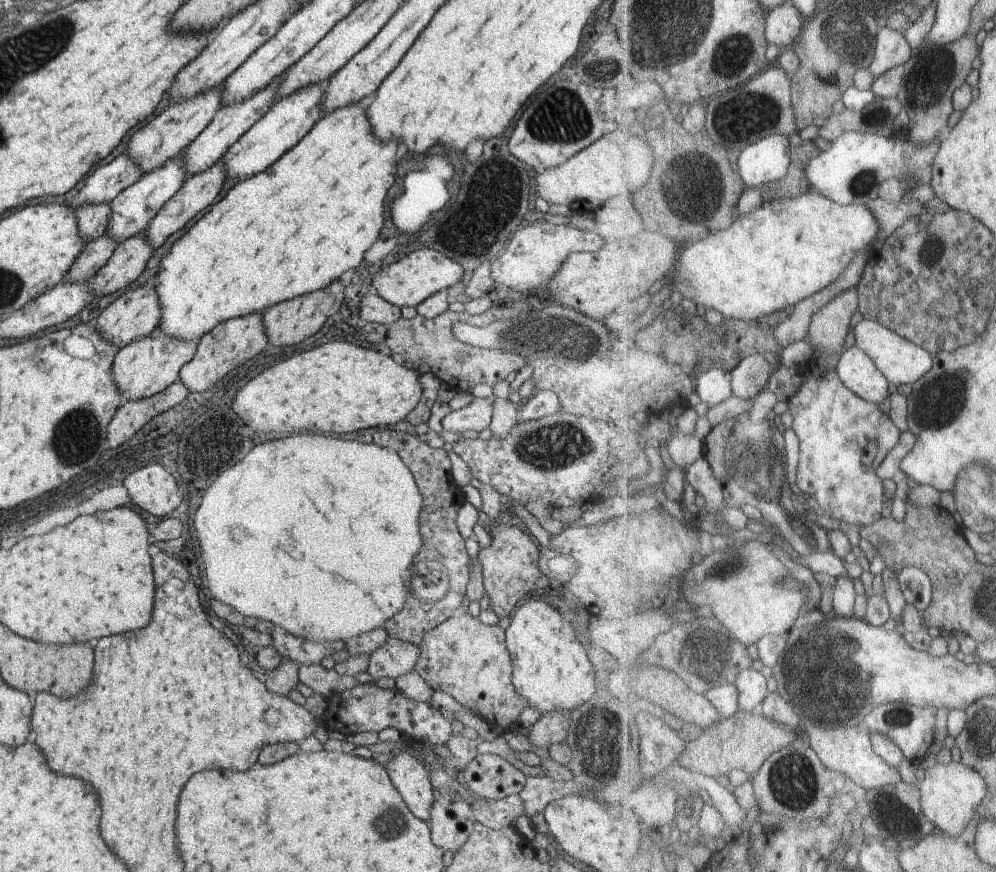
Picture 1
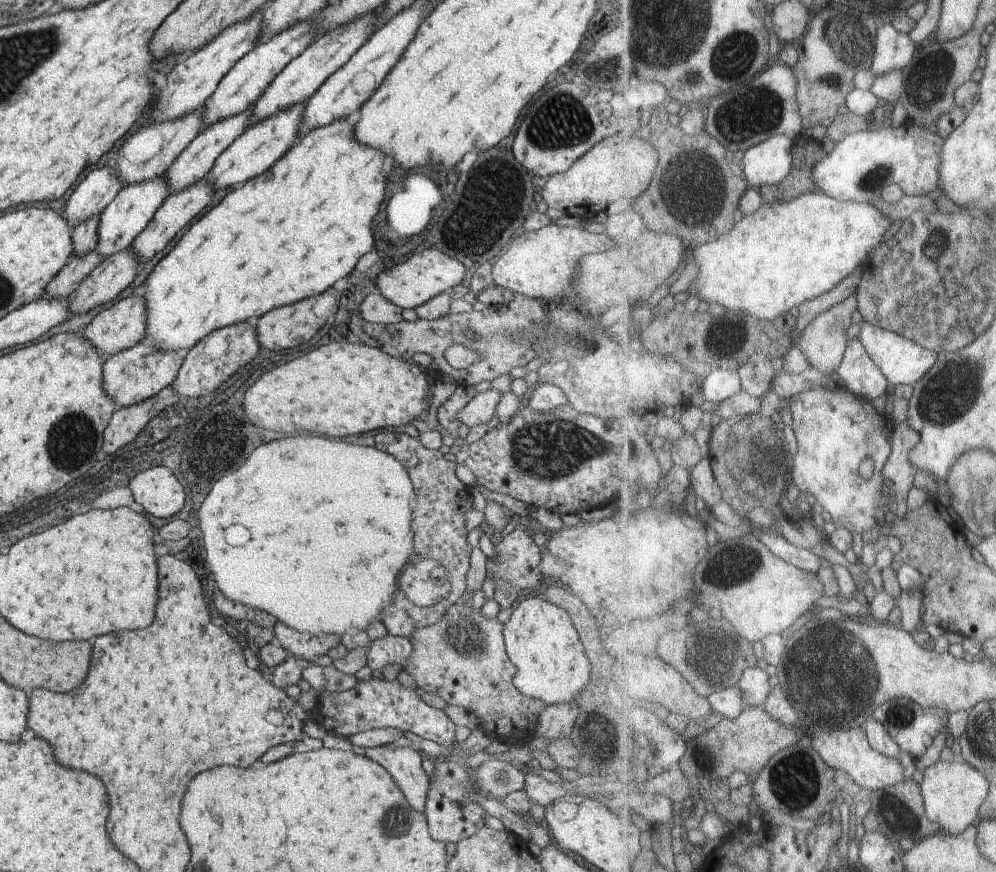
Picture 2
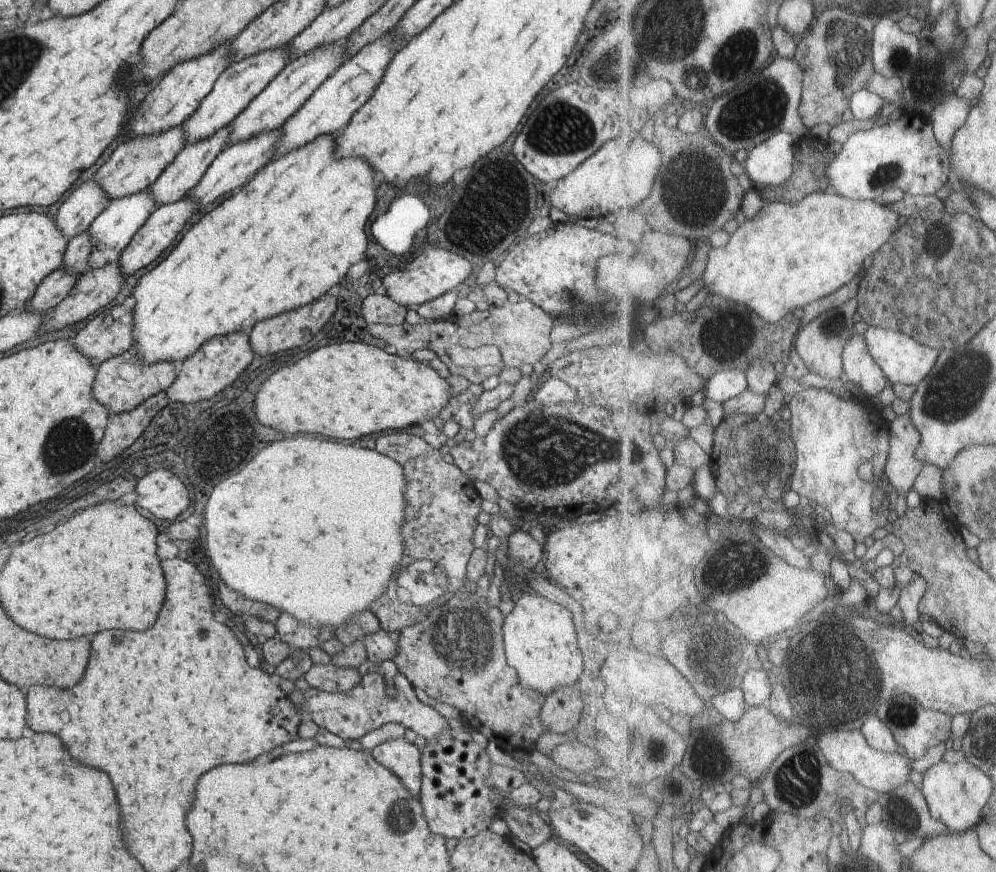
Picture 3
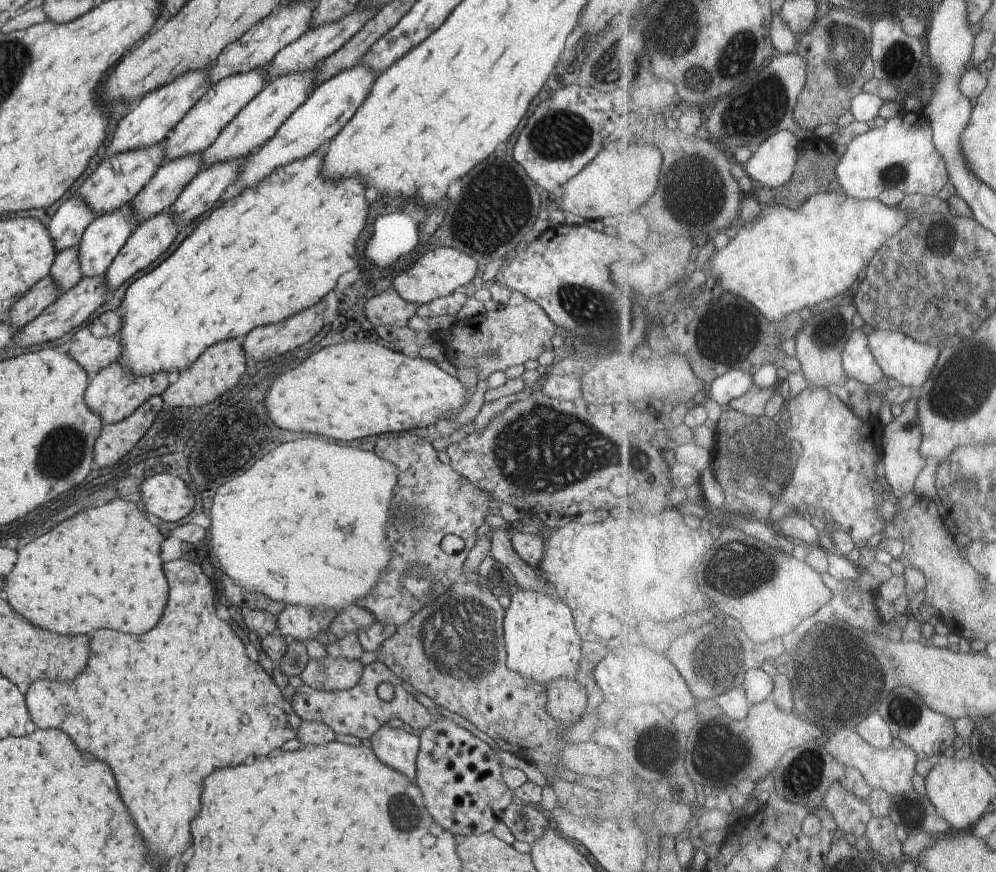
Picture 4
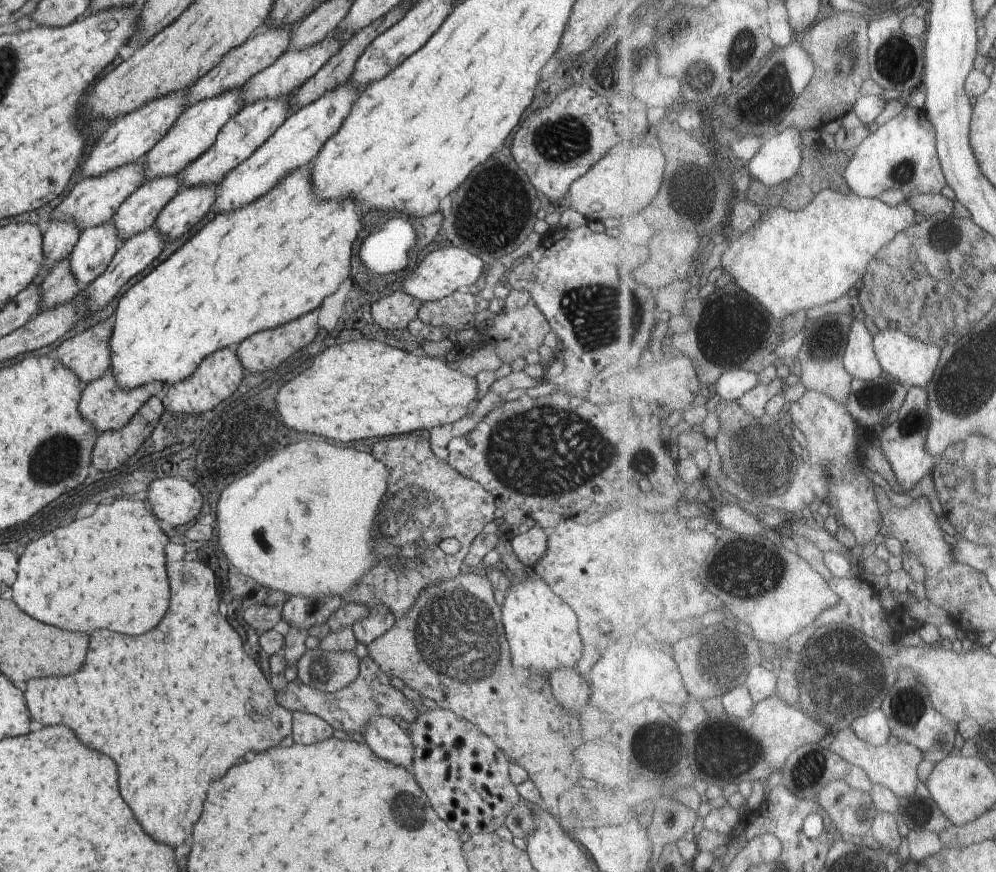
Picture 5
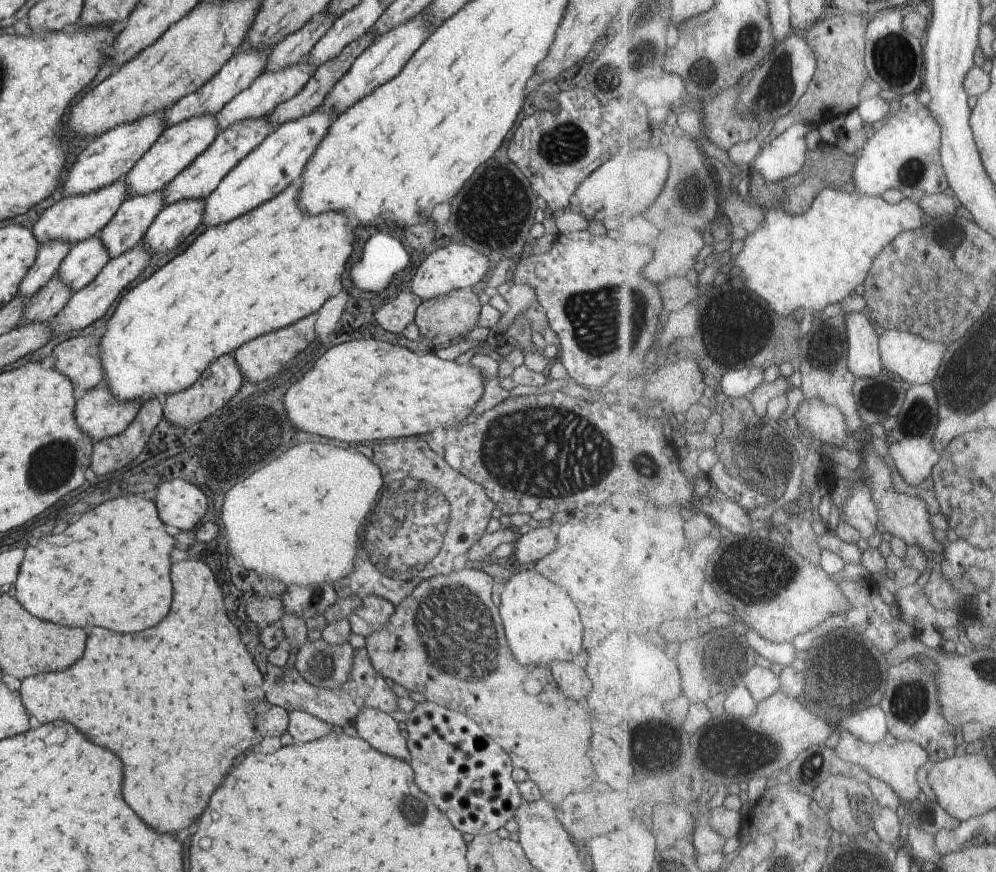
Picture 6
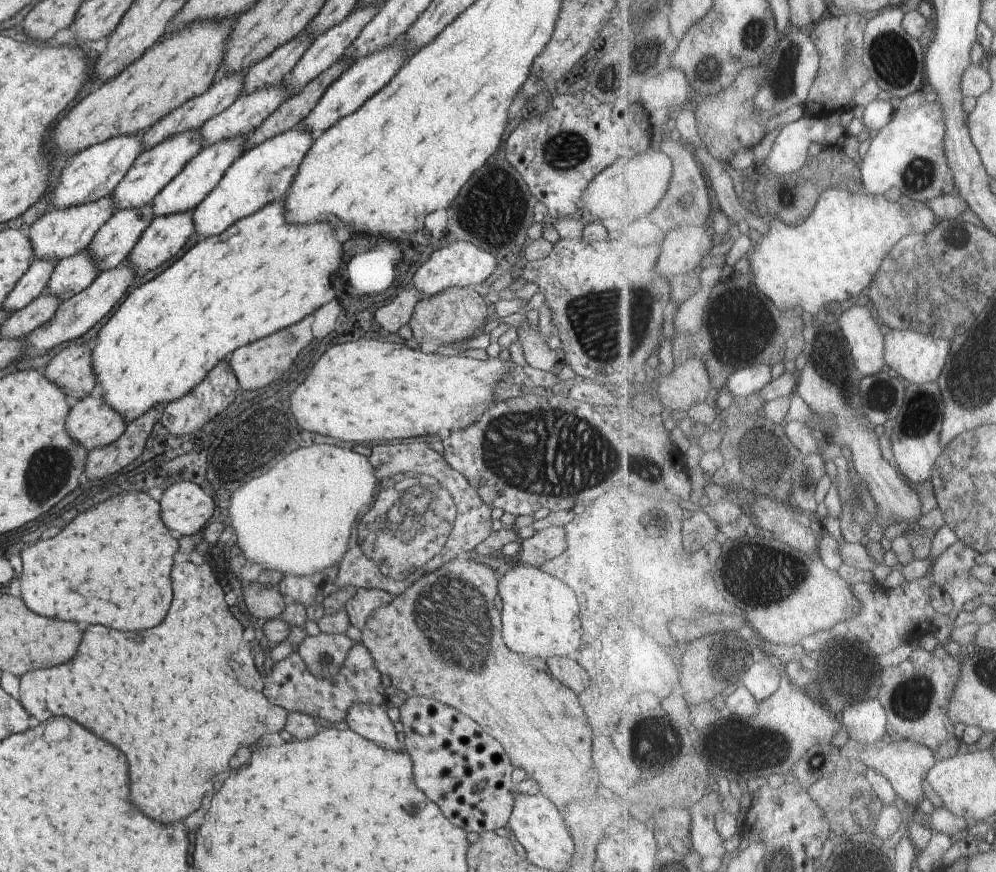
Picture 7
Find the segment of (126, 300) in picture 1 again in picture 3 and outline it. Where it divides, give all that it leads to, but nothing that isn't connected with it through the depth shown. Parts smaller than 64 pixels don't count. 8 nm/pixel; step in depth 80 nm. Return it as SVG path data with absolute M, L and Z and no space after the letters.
M121 305L107 308L84 325L74 329L71 343L94 366L123 354L132 346L130 311Z

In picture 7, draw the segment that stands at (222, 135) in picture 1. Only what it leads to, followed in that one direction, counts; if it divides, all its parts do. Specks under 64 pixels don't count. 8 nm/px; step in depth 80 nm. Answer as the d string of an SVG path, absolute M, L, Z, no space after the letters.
M149 204L139 209L117 211L99 227L86 246L97 274L108 271L125 260L151 218L153 216Z

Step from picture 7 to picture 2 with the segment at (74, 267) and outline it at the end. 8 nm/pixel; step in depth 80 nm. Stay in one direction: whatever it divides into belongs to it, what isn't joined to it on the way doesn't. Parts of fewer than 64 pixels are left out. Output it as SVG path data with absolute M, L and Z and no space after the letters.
M164 174L161 177L154 178L139 184L125 186L119 189L113 200L105 205L100 211L98 223L96 226L96 245L94 251L100 256L105 257L114 255L120 250L127 250L131 241L145 228L145 225L151 220L157 207L169 196L166 192L168 185Z

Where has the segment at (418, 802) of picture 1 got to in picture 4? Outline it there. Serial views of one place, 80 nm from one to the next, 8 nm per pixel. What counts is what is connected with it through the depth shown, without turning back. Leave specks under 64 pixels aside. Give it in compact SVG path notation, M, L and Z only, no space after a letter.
M383 723L376 731L370 732L368 739L371 750L383 764L389 765L414 782L418 751L416 732L405 732Z

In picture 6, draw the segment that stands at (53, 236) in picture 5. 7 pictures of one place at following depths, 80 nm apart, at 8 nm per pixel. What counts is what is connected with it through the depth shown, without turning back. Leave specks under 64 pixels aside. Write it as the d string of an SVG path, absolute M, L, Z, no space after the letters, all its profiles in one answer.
M52 241L39 246L33 264L19 281L16 296L28 299L34 295L55 274L70 246L61 241Z

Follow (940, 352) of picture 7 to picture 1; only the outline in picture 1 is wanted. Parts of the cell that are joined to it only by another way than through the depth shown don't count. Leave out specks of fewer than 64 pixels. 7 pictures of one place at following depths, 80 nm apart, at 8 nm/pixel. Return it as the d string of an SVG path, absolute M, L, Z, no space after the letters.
M863 318L853 330L856 336L855 344L873 358L877 366L880 366L881 372L889 378L895 388L920 381L936 362L935 356L925 347L897 334L893 329L886 327L879 321Z

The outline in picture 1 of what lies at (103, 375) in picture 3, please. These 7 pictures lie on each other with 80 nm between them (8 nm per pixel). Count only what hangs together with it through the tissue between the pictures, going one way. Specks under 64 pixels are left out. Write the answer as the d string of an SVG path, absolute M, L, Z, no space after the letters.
M157 327L151 334L118 349L111 361L110 378L113 379L122 402L153 396L177 381L179 369L192 357L195 349L194 342L178 341L165 336Z

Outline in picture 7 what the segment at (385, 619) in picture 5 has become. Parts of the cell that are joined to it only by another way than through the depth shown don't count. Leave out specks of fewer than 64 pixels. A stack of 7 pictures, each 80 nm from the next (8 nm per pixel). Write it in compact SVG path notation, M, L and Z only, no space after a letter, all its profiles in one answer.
M359 587L351 597L344 600L342 607L347 613L348 622L360 630L366 618L373 614L372 610L387 606L391 599L392 596L384 590Z

